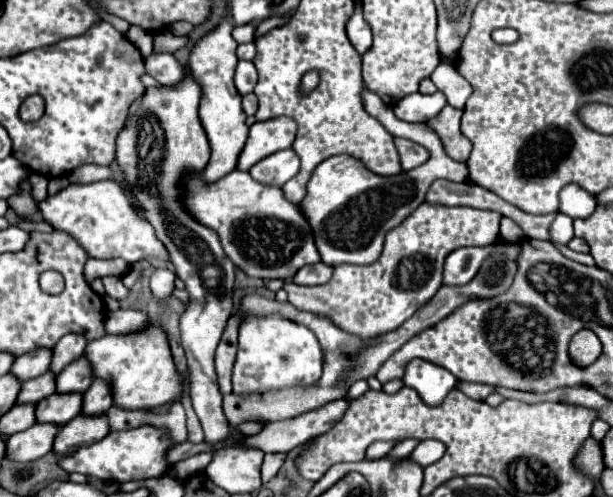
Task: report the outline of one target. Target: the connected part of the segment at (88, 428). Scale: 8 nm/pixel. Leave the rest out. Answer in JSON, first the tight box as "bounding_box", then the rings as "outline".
{"bounding_box":[52,415,108,455],"outline":[[[78,415],[58,431],[52,451],[56,455],[64,455],[64,453],[68,455],[80,447],[86,447],[90,443],[100,441],[106,435],[108,435],[106,417],[82,417],[82,415]]]}

